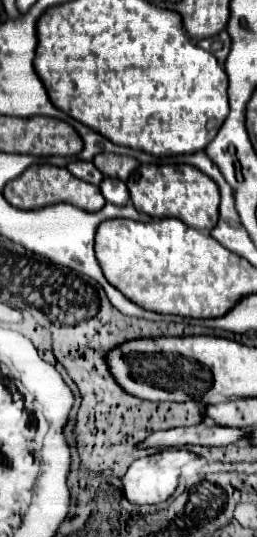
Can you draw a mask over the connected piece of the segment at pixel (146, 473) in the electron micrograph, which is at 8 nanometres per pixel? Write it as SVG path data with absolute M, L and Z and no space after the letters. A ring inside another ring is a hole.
M163 449L163 451L155 453L155 455L137 459L135 463L131 463L131 467L127 469L127 473L123 475L123 485L121 485L123 497L129 503L133 503L133 505L157 505L157 503L165 503L173 495L173 491L175 491L181 467L189 459L195 459L195 455L189 453L189 451L183 451L183 449Z

